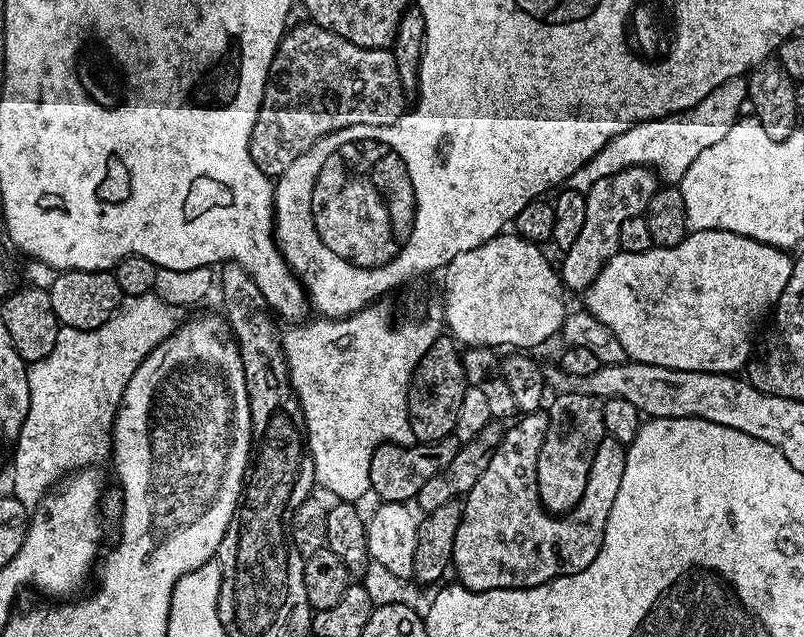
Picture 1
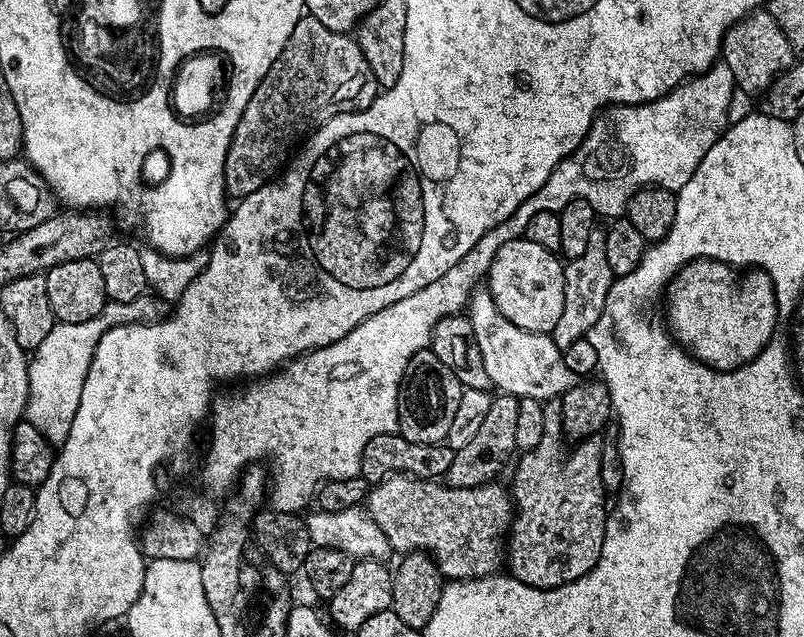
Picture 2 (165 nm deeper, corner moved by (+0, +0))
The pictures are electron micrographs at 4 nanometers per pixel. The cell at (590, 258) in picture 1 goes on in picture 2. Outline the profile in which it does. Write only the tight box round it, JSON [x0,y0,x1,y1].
[550,226,614,349]

